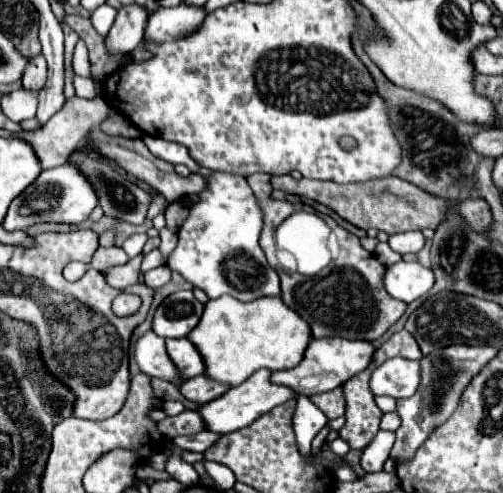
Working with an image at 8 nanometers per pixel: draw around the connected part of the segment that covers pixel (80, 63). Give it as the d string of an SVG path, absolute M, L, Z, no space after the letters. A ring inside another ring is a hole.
M77 40L75 50L73 50L73 70L77 76L89 76L87 74L89 68L89 58L87 58L87 46L83 40Z

